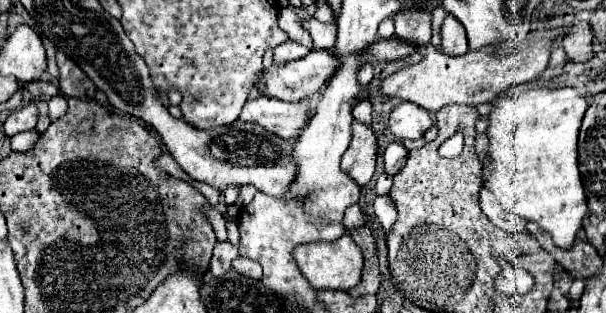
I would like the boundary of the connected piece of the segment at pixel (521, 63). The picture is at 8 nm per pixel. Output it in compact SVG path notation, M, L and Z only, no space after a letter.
M548 18L544 28L532 30L520 50L512 56L498 58L494 54L494 48L482 48L478 52L466 52L460 58L446 56L444 52L438 52L432 44L426 46L426 58L420 64L408 66L388 78L382 80L378 94L386 98L398 98L406 102L414 102L420 108L428 112L436 112L446 104L470 104L478 106L482 102L494 100L500 92L508 90L514 84L526 84L532 78L536 78L546 66L550 58L550 50L556 44L556 28L562 26L562 18Z

